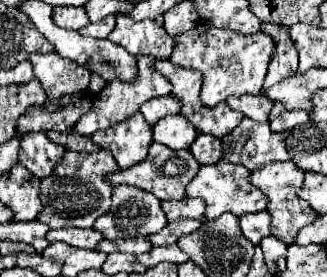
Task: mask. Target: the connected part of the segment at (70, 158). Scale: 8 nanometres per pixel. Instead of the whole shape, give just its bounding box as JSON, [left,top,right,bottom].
[39,149,119,229]

